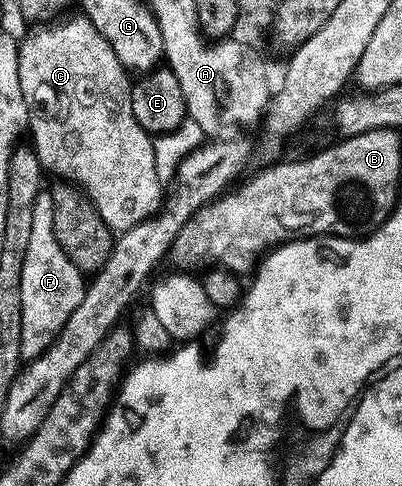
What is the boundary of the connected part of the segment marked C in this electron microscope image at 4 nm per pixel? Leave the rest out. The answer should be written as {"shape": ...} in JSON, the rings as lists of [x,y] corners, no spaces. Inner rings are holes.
{"shape":[[[77,17],[71,22],[43,25],[35,29],[38,30],[35,34],[21,39],[18,47],[20,87],[27,108],[34,106],[34,124],[28,130],[38,130],[38,141],[32,146],[42,146],[42,150],[50,150],[50,154],[62,154],[62,158],[54,158],[54,166],[62,162],[70,174],[78,174],[78,178],[82,178],[78,186],[86,182],[81,189],[96,212],[100,212],[104,224],[111,231],[121,232],[158,213],[164,201],[164,183],[156,176],[156,160],[150,162],[154,138],[140,128],[136,116],[132,116],[131,75],[120,64],[116,52],[112,52],[112,44],[96,32],[86,17]],[[86,114],[102,114],[102,118],[86,118]]]}

